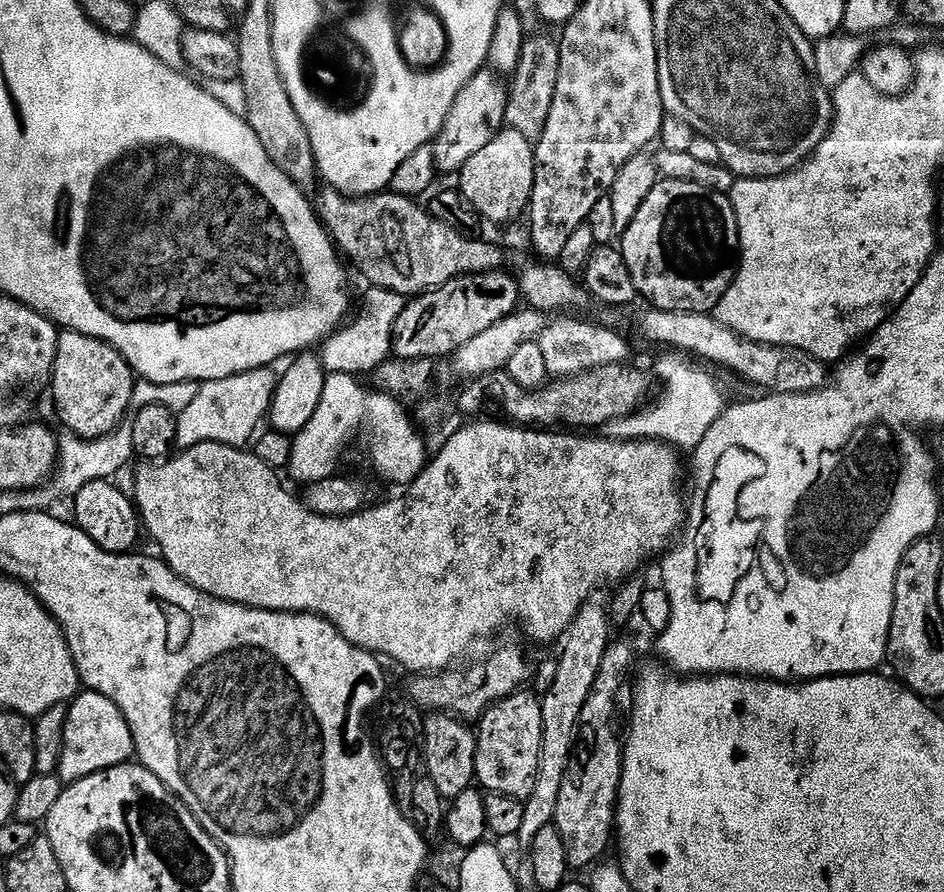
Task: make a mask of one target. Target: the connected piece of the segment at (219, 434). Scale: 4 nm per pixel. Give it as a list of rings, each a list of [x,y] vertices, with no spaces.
[[[271,367],[255,368],[249,372],[243,372],[230,378],[218,378],[217,380],[205,380],[199,385],[198,394],[189,404],[183,405],[184,413],[177,415],[176,436],[174,439],[177,449],[187,450],[198,444],[225,444],[231,448],[247,449],[252,440],[252,435],[260,428],[260,423],[265,423],[272,406],[272,395],[276,392],[278,383],[277,373],[272,373]]]

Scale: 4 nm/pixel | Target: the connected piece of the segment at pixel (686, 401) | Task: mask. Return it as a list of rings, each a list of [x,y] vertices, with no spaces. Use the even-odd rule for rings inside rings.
[[[666,352],[654,367],[659,385],[665,388],[650,407],[641,408],[632,415],[606,422],[598,429],[601,439],[606,440],[659,440],[675,449],[692,452],[704,438],[714,420],[721,416],[726,401],[715,382],[706,372],[694,368],[690,363],[678,358],[677,353]]]

